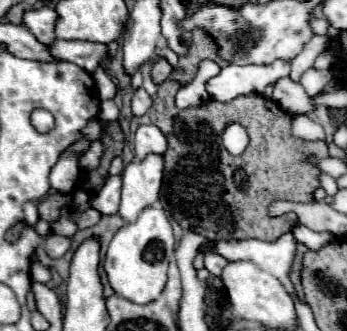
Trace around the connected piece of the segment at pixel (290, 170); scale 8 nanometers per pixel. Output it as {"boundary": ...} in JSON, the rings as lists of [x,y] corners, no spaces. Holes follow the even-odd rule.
{"boundary":[[[167,78],[165,82],[159,84],[157,98],[153,106],[149,108],[149,118],[151,122],[161,128],[165,134],[169,146],[167,152],[163,154],[165,160],[165,178],[161,186],[161,198],[165,200],[167,196],[167,206],[169,206],[169,216],[177,220],[177,224],[183,230],[195,230],[203,236],[209,238],[221,238],[221,240],[265,240],[265,242],[275,242],[281,234],[289,232],[295,222],[287,220],[287,216],[295,214],[285,214],[281,218],[269,218],[267,216],[267,204],[273,200],[297,200],[301,204],[313,202],[313,192],[317,190],[319,182],[315,178],[317,168],[303,164],[305,156],[319,156],[325,158],[327,154],[327,144],[323,140],[307,142],[301,138],[295,138],[291,134],[291,122],[293,116],[285,110],[279,108],[275,100],[263,98],[259,94],[249,94],[249,96],[237,96],[231,102],[215,102],[207,100],[201,106],[185,108],[179,110],[175,106],[175,94],[179,92],[179,82]],[[221,118],[235,118],[241,126],[245,126],[247,136],[249,136],[249,146],[241,156],[231,156],[223,146],[221,146]]]}

